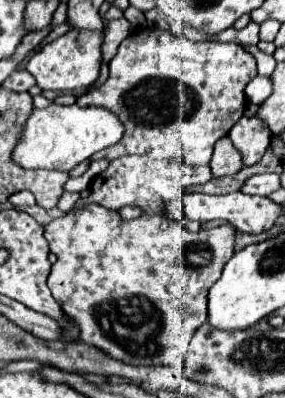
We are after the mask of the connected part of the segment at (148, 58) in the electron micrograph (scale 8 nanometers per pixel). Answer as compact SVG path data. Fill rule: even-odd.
M137 28L121 44L113 60L109 62L109 78L99 88L77 98L79 106L103 106L111 108L123 124L125 134L119 144L97 152L91 160L107 158L115 160L127 154L143 154L149 158L181 160L189 166L207 164L211 160L213 144L229 134L231 126L243 116L247 106L245 86L257 76L255 58L235 42L191 42L185 36L175 36L161 28Z

